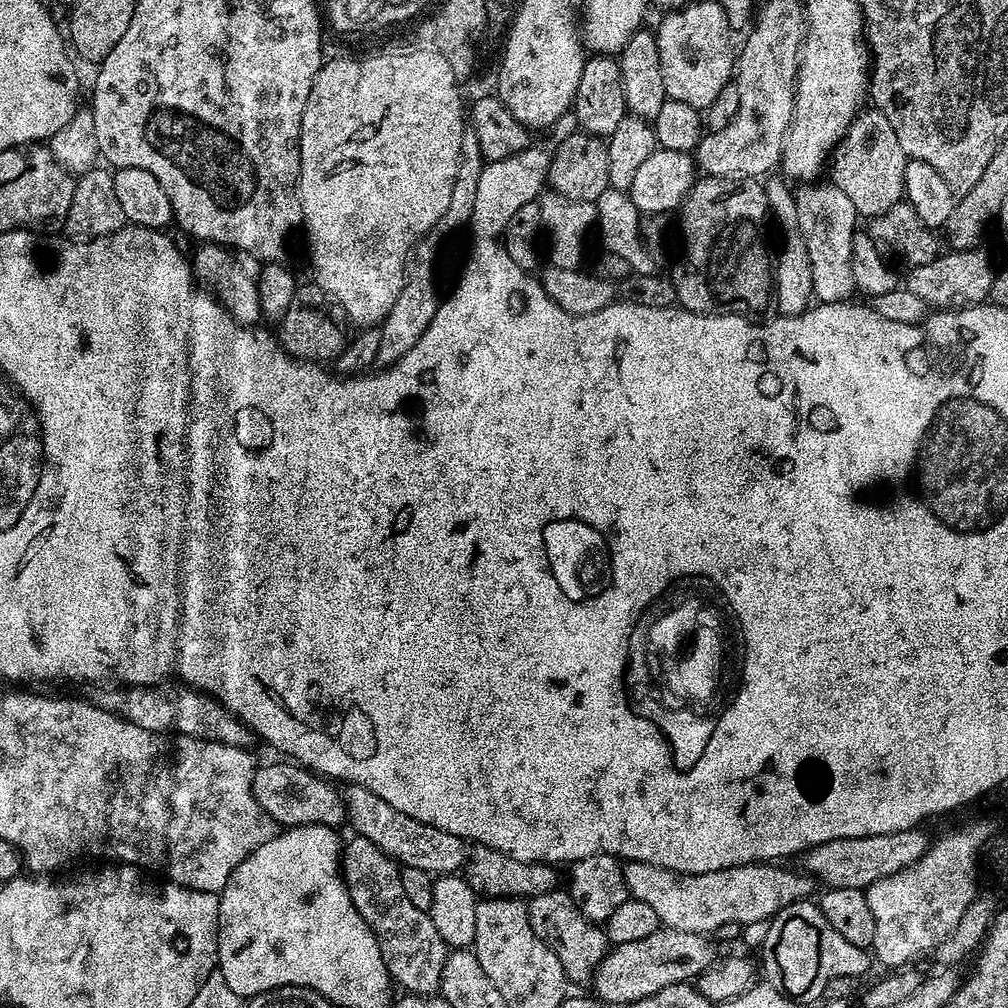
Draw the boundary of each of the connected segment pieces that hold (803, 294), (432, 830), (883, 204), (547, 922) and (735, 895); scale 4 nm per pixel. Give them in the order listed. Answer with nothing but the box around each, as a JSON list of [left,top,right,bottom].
[[764,179,813,316],[342,784,466,877],[830,110,910,218],[527,890,610,985],[623,860,817,934]]

